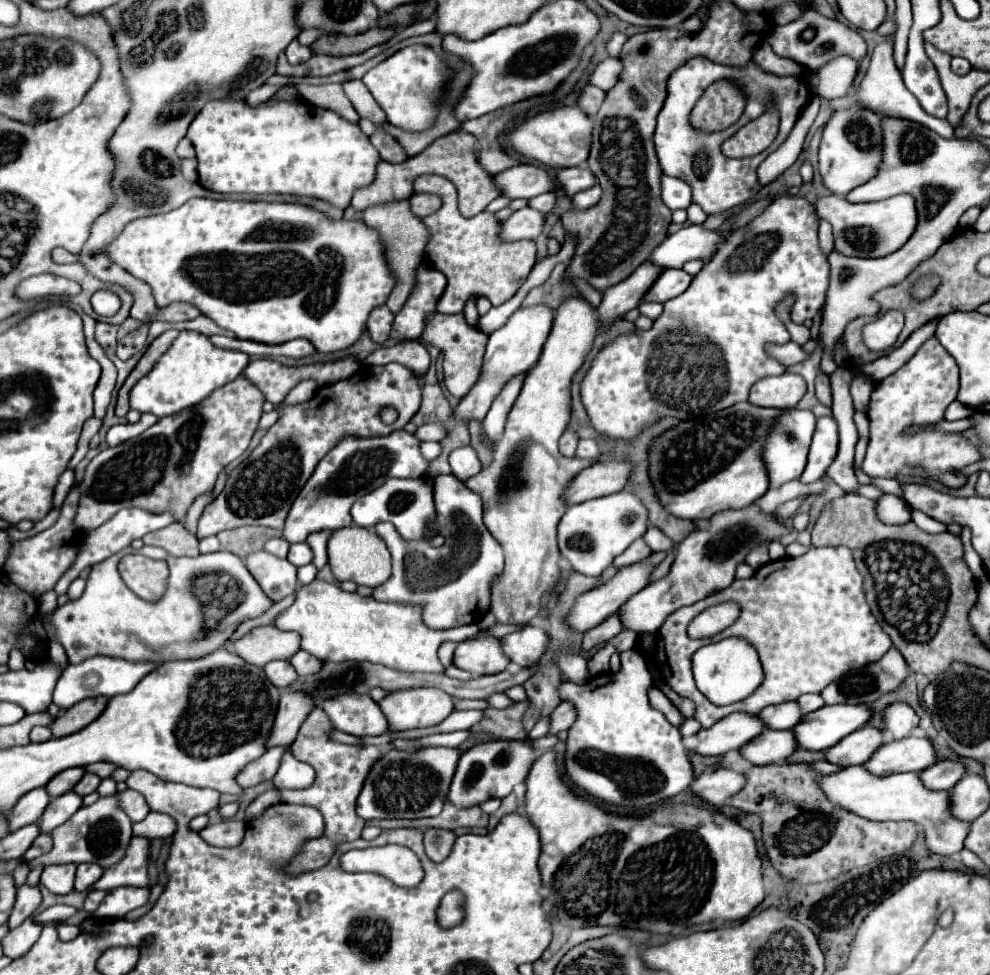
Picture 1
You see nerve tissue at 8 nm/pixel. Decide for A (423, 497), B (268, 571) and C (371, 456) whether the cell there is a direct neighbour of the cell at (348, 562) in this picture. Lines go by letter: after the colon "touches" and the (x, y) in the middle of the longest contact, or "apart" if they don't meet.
A: touches (362, 526)
B: apart
C: touches (342, 528)

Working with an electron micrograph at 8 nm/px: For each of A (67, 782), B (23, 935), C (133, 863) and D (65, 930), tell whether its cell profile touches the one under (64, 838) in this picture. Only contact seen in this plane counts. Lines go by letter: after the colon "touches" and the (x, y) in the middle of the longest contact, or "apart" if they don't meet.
A: apart
B: apart
C: touches (123, 857)
D: apart

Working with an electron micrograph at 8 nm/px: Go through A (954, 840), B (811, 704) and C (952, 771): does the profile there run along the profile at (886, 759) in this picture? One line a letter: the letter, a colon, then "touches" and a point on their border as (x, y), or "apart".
A: touches (888, 774)
B: apart
C: touches (929, 766)

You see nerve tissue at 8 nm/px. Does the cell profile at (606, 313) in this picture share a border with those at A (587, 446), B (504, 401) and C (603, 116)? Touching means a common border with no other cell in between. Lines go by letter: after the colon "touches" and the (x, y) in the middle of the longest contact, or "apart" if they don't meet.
A: apart
B: apart
C: touches (625, 278)

